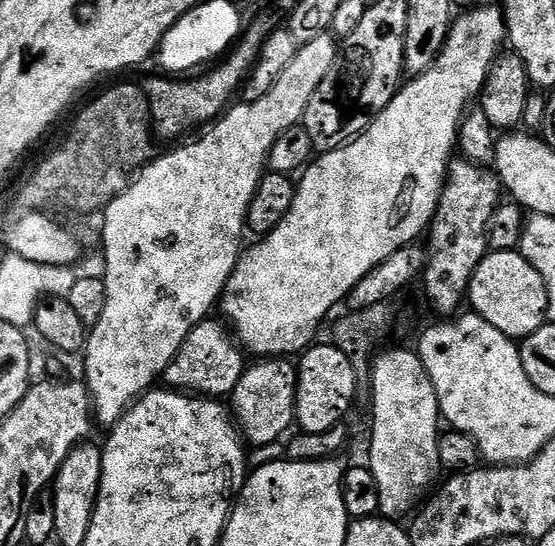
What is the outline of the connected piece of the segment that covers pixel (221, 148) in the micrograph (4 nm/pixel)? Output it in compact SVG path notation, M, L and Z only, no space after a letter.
M328 34L314 38L314 42L301 44L298 54L294 54L294 62L282 70L266 98L258 98L258 102L249 104L233 103L207 129L209 132L201 140L185 148L176 148L165 156L157 155L151 164L140 169L128 189L104 209L102 279L106 286L106 310L102 310L102 318L98 318L89 331L82 353L82 380L88 385L97 425L111 426L120 421L126 409L163 377L182 342L186 342L186 334L209 319L211 312L208 311L217 307L230 274L234 274L240 261L240 243L246 237L248 207L260 185L270 150L282 133L303 121L306 106L314 90L322 86L322 78L330 74L337 51L337 41Z

